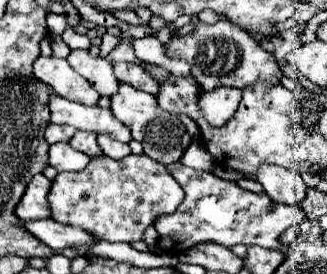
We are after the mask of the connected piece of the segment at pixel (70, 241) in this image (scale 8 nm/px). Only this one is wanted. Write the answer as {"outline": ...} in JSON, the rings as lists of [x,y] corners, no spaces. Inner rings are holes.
{"outline":[[[52,218],[46,220],[28,220],[24,222],[24,228],[36,236],[40,242],[50,246],[54,252],[64,248],[86,248],[94,238],[82,228],[72,228],[54,222]]]}

